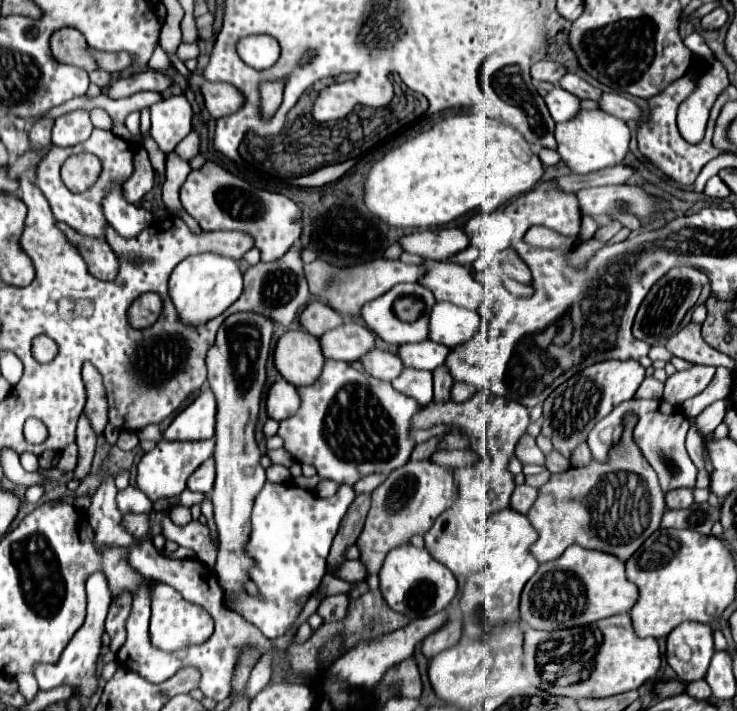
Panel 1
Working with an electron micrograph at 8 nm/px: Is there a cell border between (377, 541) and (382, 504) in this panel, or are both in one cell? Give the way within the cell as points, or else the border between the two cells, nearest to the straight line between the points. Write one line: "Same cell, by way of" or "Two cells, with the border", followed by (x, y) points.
Same cell, by way of (370, 521)

